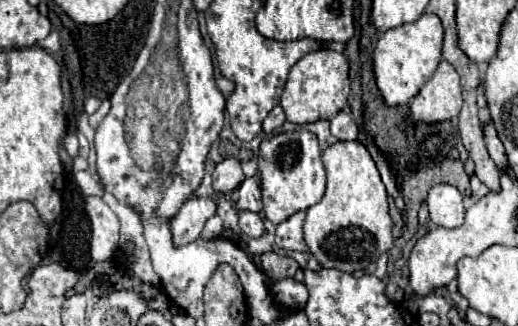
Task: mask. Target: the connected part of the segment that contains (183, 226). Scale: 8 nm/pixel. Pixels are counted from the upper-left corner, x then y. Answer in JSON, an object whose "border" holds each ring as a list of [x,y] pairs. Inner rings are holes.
{"border":[[[194,196],[194,198],[186,200],[170,222],[174,246],[184,246],[184,244],[194,242],[200,236],[204,222],[212,214],[216,214],[216,202],[212,198]]]}

